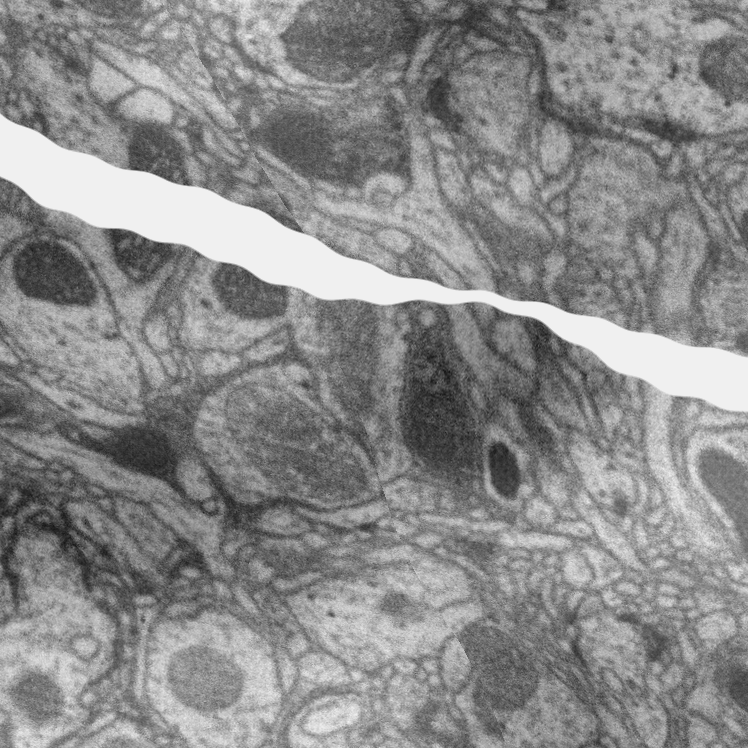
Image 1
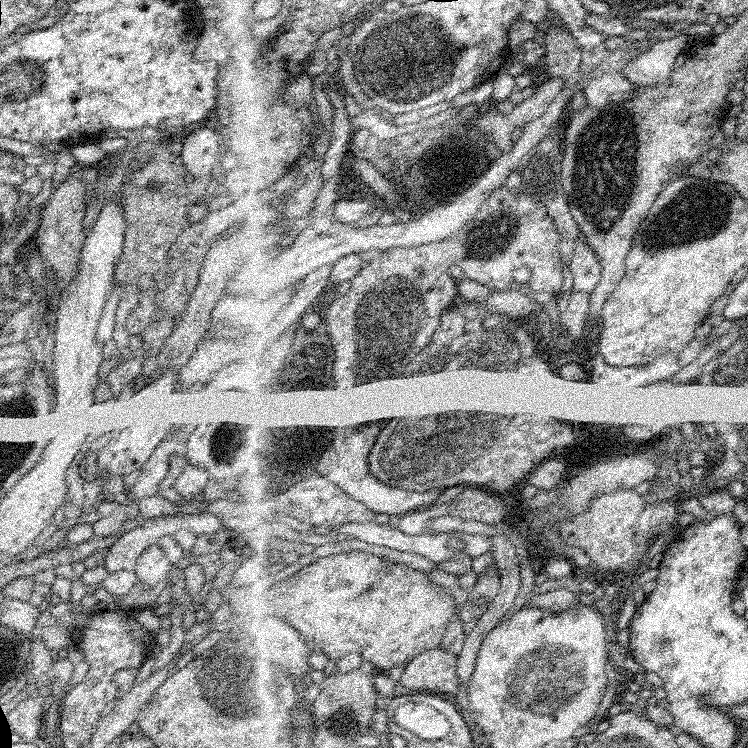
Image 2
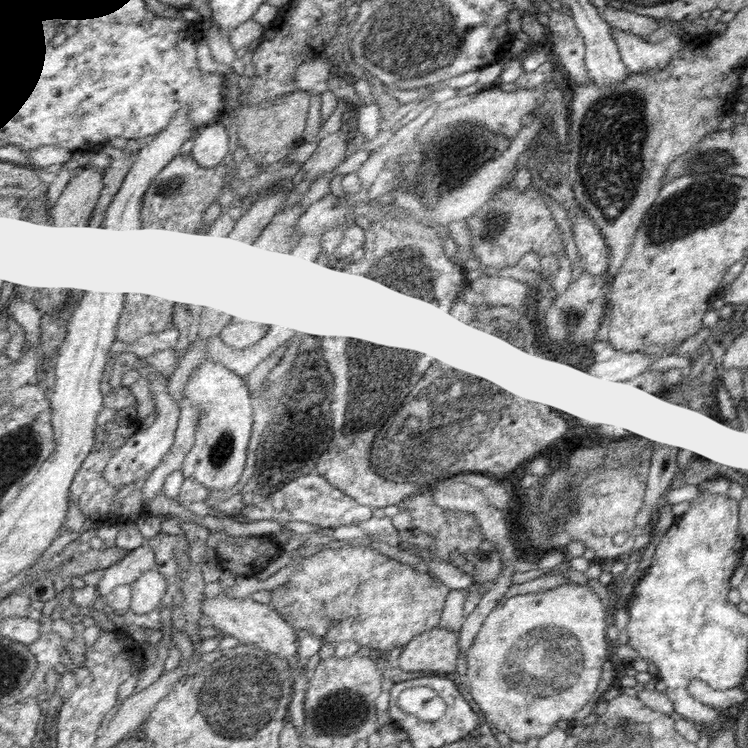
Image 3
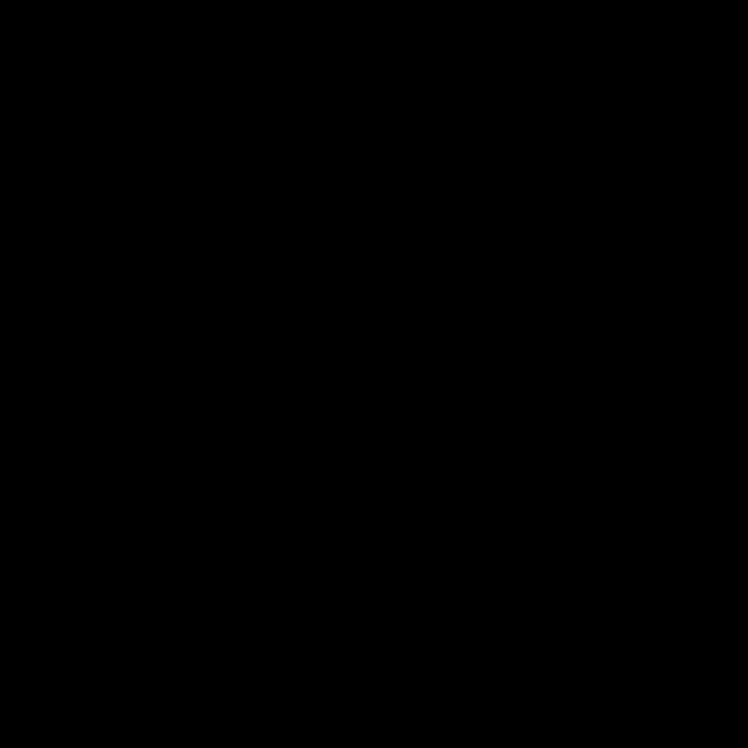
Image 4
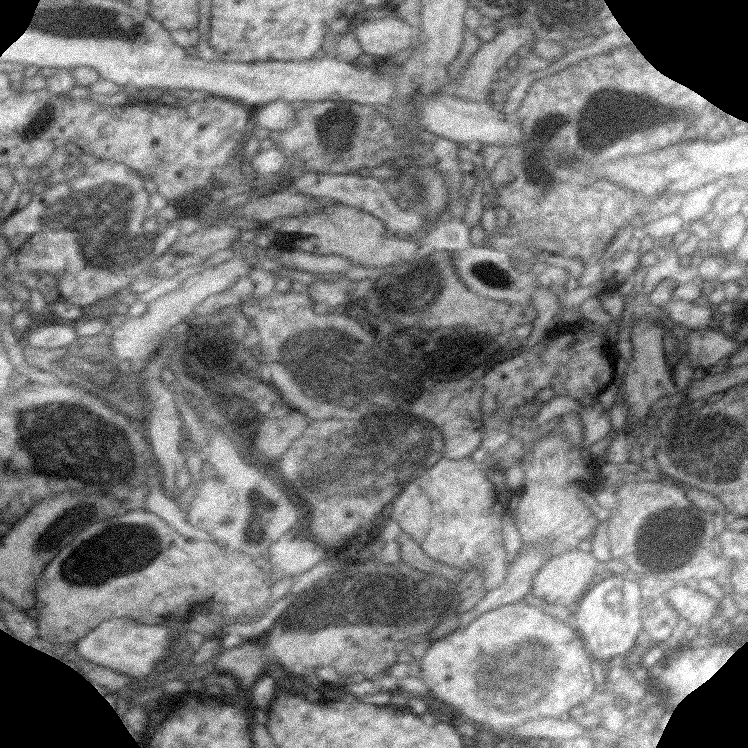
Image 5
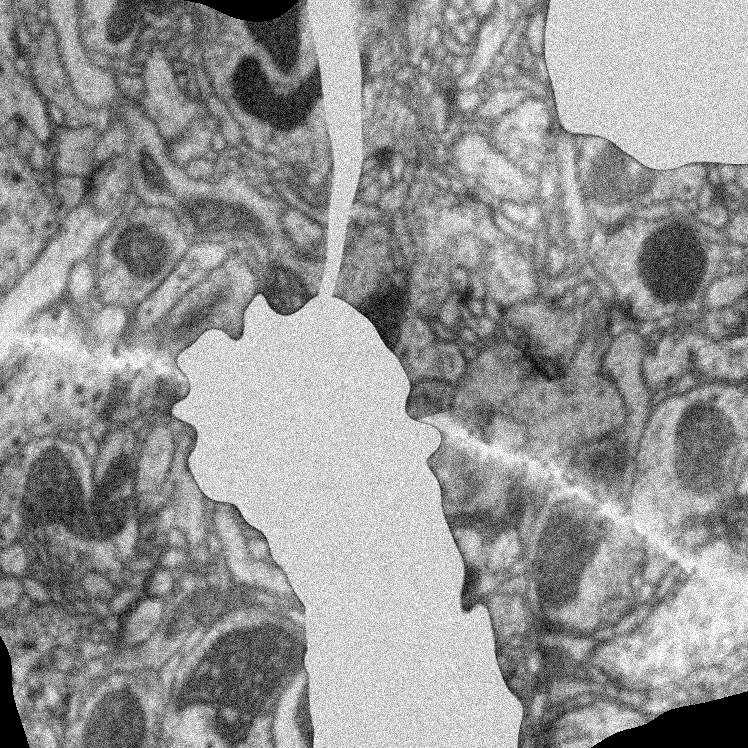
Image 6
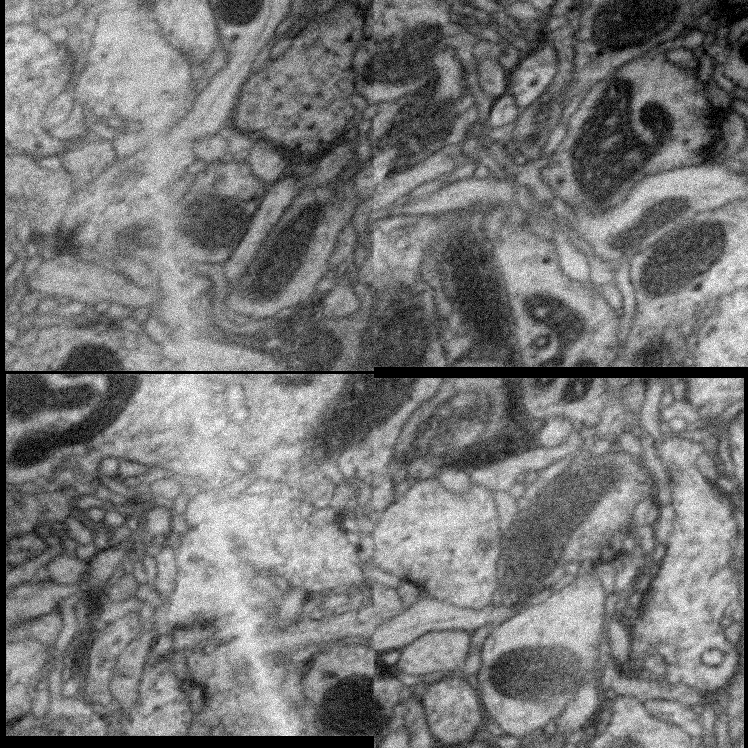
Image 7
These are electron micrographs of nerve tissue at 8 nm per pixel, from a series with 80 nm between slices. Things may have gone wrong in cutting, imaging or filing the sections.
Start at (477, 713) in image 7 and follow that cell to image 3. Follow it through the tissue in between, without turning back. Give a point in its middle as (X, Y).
(460, 721)

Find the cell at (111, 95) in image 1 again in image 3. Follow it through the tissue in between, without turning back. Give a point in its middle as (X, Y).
(638, 56)

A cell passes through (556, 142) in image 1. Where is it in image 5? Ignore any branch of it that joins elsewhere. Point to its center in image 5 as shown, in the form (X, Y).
(279, 116)

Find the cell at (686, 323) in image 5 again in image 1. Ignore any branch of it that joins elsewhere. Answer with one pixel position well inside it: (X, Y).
(575, 572)

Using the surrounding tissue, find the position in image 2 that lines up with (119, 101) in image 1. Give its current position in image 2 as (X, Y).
(643, 93)

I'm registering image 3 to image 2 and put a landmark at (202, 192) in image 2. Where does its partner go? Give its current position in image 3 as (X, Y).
(209, 188)

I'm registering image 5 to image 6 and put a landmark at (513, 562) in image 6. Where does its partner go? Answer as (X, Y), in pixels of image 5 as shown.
(300, 566)

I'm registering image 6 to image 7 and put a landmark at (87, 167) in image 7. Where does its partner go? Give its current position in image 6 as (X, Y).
(71, 149)

